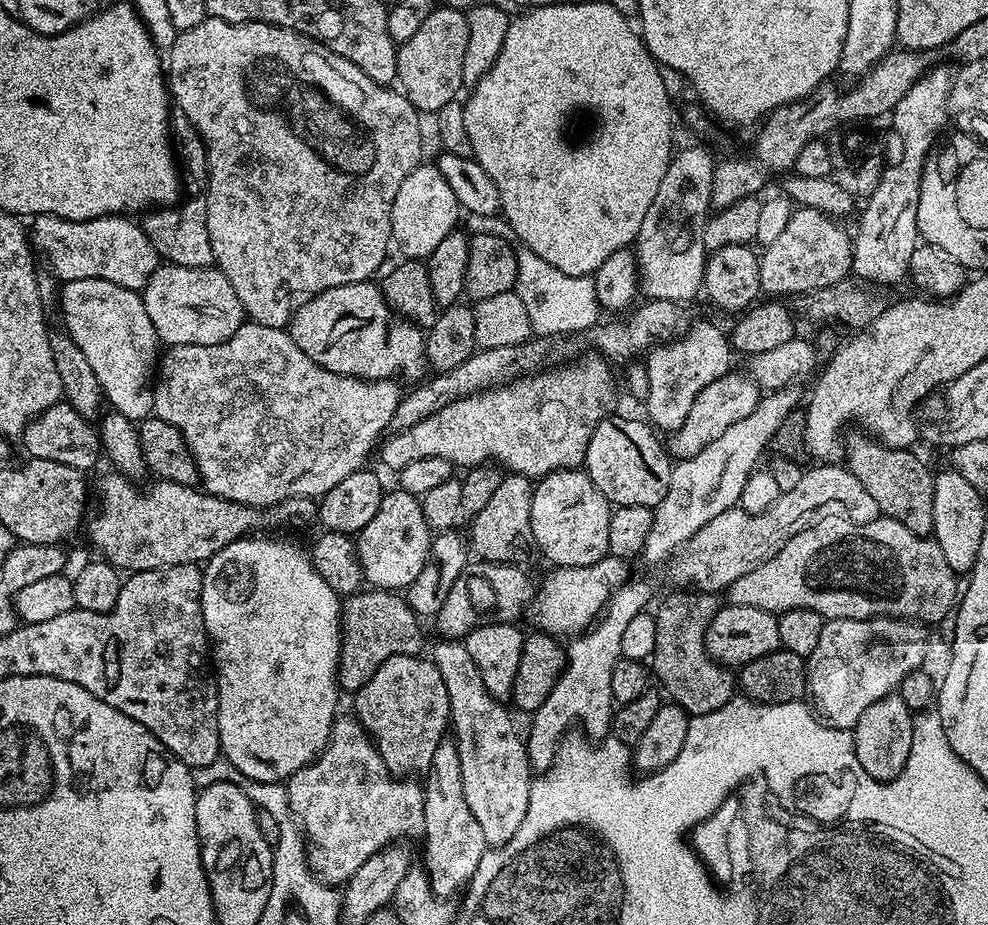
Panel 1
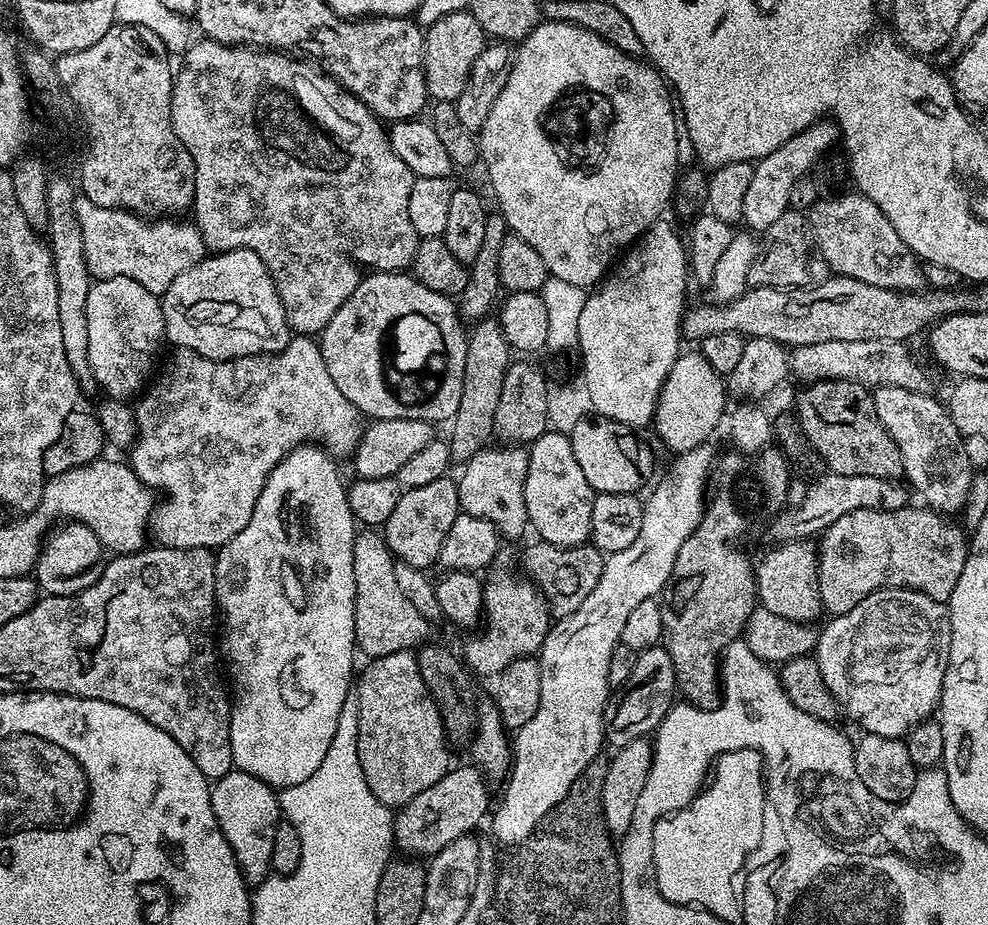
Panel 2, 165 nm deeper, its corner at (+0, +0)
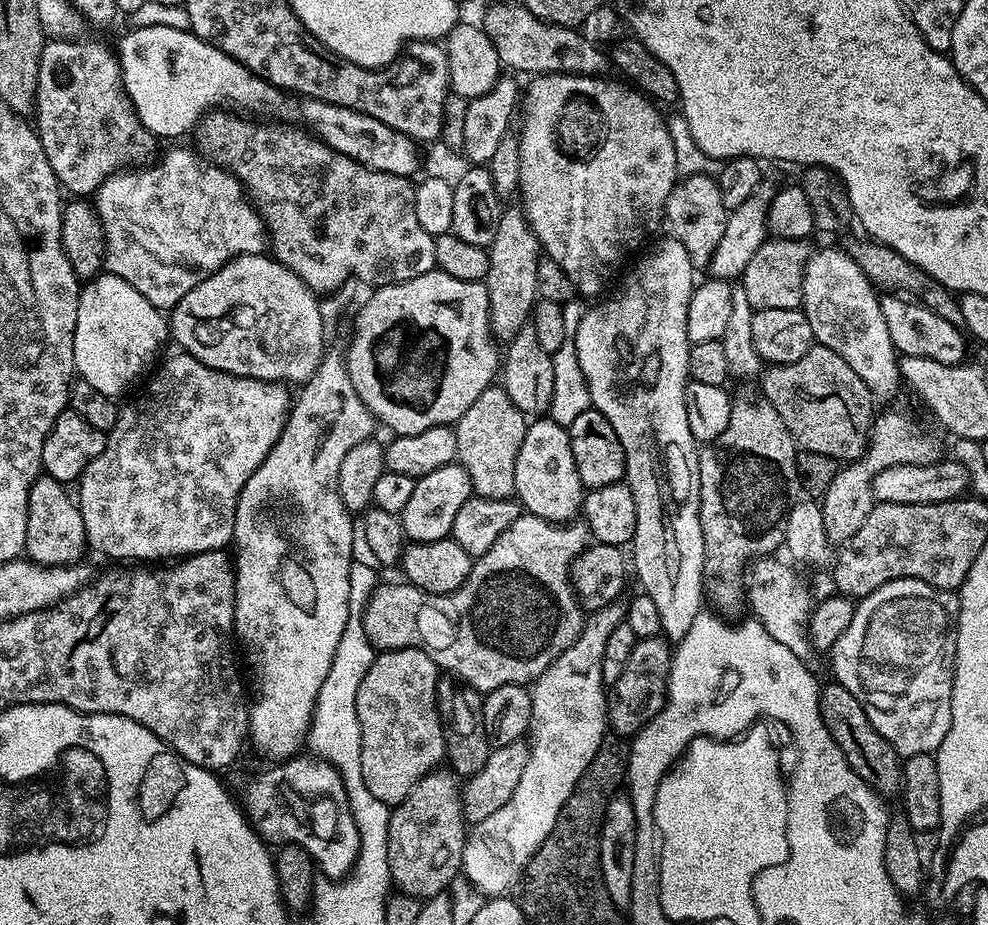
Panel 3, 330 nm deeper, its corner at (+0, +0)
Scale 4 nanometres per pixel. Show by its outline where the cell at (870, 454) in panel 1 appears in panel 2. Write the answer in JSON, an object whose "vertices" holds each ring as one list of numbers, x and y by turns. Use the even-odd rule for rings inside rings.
{"vertices":[[817,380,801,388,804,389,794,415,800,419,802,430,806,430,810,446,824,459,828,472,866,474,895,481,903,477,902,454,898,454,894,438,882,426,869,389,849,380]]}

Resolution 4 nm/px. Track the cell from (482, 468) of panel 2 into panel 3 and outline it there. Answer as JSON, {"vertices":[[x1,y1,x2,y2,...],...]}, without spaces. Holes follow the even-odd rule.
{"vertices":[[503,386,482,390,474,406,470,406,470,410,466,410,466,414,456,421,456,460,470,474,475,495,507,500,515,493,514,462,518,462,518,450,522,450,522,438,528,426,524,412,510,402,510,394,506,394]]}

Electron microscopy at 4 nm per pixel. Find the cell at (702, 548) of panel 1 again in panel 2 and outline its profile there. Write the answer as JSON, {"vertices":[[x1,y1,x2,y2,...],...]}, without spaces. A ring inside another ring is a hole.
{"vertices":[[828,472,813,479,808,485,805,501,796,507,789,507,779,513,772,524,773,541,803,540,823,533,825,528,834,523,842,514,850,514,854,510,882,510,893,512,899,508,909,507,910,492,903,483,866,474,838,474]]}

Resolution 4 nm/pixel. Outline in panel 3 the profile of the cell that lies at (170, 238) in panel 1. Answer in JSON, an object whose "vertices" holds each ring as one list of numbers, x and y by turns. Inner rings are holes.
{"vertices":[[52,38,45,43,42,62,38,66,34,127,40,134,42,150,46,150,46,158,61,189,65,193,72,192,68,194,76,198,91,197,100,183,115,172,129,166,143,165,149,158,157,155,157,137,150,130,146,130,146,126,142,126,124,89,117,53,113,49,111,52,104,44,95,44,92,40,84,41,84,38]]}

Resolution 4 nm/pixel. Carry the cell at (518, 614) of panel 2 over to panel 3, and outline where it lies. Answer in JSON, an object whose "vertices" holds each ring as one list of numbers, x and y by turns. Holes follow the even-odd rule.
{"vertices":[[522,514,486,554,475,557,466,582,450,594,435,596,407,582,377,586,362,613,366,638,380,652,399,648,422,650,437,668,481,694,507,684,531,685,584,628,586,612,572,588,572,564,589,543,590,533,583,522,552,524]]}

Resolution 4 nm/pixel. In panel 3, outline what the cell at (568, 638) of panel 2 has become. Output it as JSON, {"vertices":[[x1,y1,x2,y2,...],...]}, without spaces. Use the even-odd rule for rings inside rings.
{"vertices":[[620,602,595,609,585,619,584,628,576,641,566,650,562,650,555,662,531,685,532,727,526,740,526,770,522,770,522,779,514,789,510,802,506,802,502,810,490,814,490,818,482,818,482,822,471,825,464,841,462,875,482,897,503,897,519,881,532,855,539,850,542,842,546,842,550,830,554,830,554,822,558,822,558,814,562,806,566,806,566,798,570,798,574,786,590,766,596,751,606,743,604,732,607,733,609,727,606,688,602,678,602,654,606,651,606,641,614,631,614,626,621,624,625,616,625,605]]}

